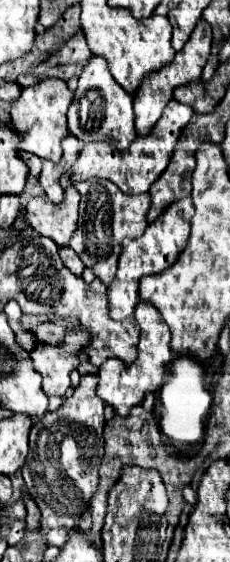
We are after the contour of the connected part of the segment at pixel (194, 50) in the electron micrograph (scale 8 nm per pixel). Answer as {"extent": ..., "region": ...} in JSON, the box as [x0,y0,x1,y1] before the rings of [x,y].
{"extent":[134,19,212,133],"region":[[[200,19],[192,37],[188,39],[188,43],[184,45],[184,49],[180,53],[176,53],[174,61],[156,71],[156,73],[150,73],[150,77],[142,83],[142,87],[138,89],[138,93],[134,95],[134,113],[136,113],[136,133],[148,133],[148,129],[152,129],[152,125],[156,125],[156,121],[160,119],[162,115],[162,109],[164,105],[168,105],[168,101],[172,99],[172,93],[176,89],[176,85],[190,85],[190,83],[196,83],[200,81],[200,75],[202,75],[202,69],[210,57],[210,45],[212,45],[212,29]]]}

